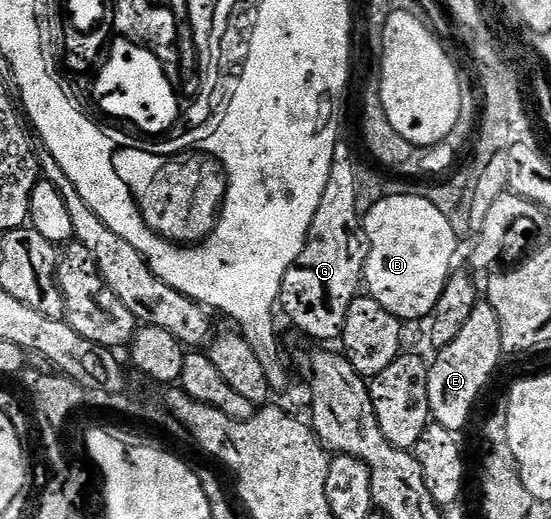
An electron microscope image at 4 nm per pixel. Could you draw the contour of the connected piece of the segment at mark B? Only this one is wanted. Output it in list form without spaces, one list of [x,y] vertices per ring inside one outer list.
[[[419,193],[385,195],[371,206],[362,215],[362,239],[368,242],[368,256],[362,259],[363,290],[398,321],[419,321],[434,309],[448,283],[457,228]]]

